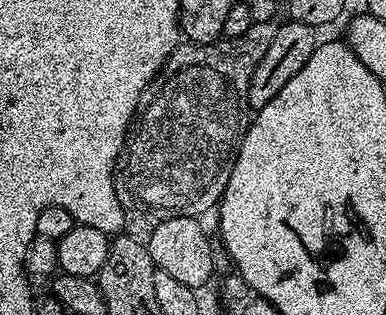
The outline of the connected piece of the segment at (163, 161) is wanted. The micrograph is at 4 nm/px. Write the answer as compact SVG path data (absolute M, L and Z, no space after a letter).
M256 19L252 23L232 40L220 38L213 44L180 43L175 53L163 63L163 69L155 75L151 85L141 94L123 152L115 163L115 193L124 209L140 208L143 212L152 212L155 218L199 218L202 212L210 208L212 211L218 205L229 182L243 136L247 133L249 82L253 78L253 70L257 70L257 62L265 58L265 50L269 50L276 30L270 19Z

